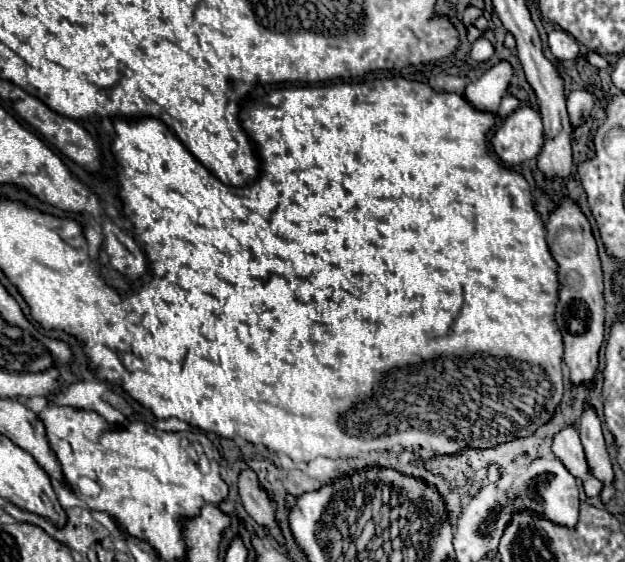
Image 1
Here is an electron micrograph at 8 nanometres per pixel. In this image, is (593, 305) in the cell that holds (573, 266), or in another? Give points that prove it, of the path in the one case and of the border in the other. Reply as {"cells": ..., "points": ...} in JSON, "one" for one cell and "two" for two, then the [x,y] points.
{"cells":"one","points":[[586,272]]}

